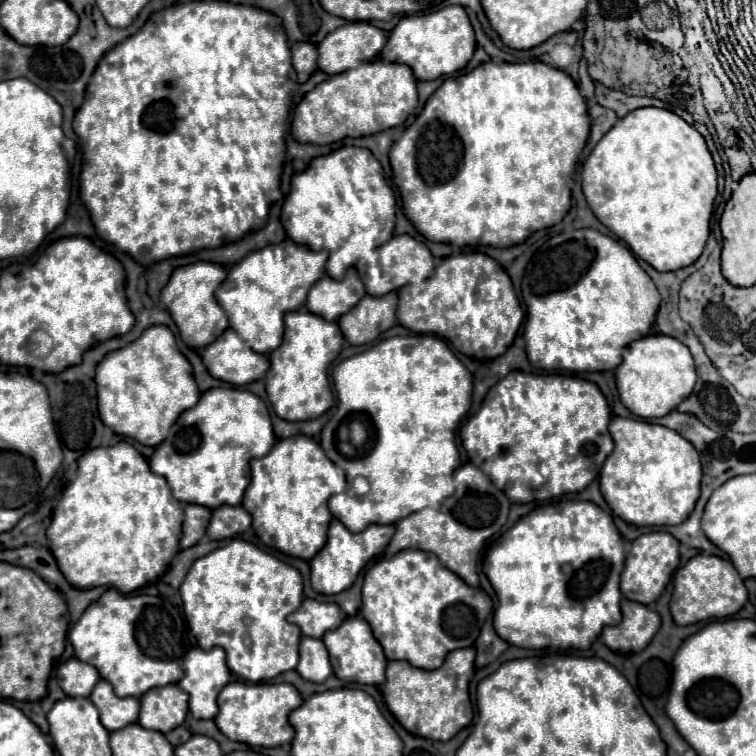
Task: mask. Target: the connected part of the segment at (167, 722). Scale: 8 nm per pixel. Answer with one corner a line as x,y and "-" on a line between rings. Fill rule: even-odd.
159,686
141,696
139,724
149,730
167,734
181,726
187,716
187,694
177,686

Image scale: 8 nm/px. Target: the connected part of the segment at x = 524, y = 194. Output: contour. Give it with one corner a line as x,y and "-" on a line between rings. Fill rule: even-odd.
485,62
459,78
447,78
431,94
415,122
393,144
389,160
405,214
427,240
507,248
563,220
571,206
567,178
573,174
587,138
587,102
569,74
543,62

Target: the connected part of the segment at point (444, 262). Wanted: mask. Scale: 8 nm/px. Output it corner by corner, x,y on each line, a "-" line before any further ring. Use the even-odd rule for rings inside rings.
463,252
457,256
436,258
433,256
433,274
419,282
419,284
407,284
399,290
399,308
397,318
399,322
419,334
435,334
447,342
455,350
459,350
465,356
491,360
501,356
513,343
517,330
525,320
525,313
521,310
521,304
517,300
517,294
513,290
511,278
501,268
501,264
493,258
489,258
483,252

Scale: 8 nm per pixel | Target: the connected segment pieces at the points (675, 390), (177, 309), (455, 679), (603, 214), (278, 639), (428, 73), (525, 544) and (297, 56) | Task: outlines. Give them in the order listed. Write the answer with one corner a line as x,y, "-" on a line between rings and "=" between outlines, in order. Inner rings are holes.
649,334
625,348
623,362
615,370
615,378
621,402
635,416
661,418
675,410
693,392
697,374
693,356
683,342
665,334
=
199,260
187,266
175,268
167,286
161,290
161,300
167,304
167,310
171,312
183,342
195,350
205,348
209,342
217,340
229,328
227,314
225,310
221,310
219,302
215,300
215,288
225,280
225,276
227,272
221,264
=
461,648
449,652
443,666
437,670
421,670
409,666
409,662
393,660
387,664
387,680
381,690
383,698
393,716
407,732
447,742
473,718
473,706
467,690
469,680
473,676
473,662
475,648
=
637,108
601,138
583,164
583,194
589,208
619,240
627,242
635,256
659,272
693,264
709,238
709,220
717,196
717,170
707,152
705,138
681,116
663,108
=
231,540
231,542
227,542
225,546
221,546
221,548
213,550
213,552
209,552
207,556
203,556
203,558
199,558
199,560
193,562
193,566
189,568
189,572
187,572
187,576
185,576
185,580
183,580
181,588
179,588
179,592
181,592
181,598
183,598
185,618
187,618
187,622
189,622
191,632
195,634
199,646
201,646
203,650
209,650
209,648
213,648
213,646
221,646
221,648
227,652
227,666
229,666
231,672
235,672
237,676
241,676
241,678
245,678
245,680
249,680
249,682
267,682
267,680
279,676
281,672
293,670
293,668
297,666
297,646
299,646
301,630
299,630
297,626
293,626
293,624
287,622
287,616
289,616
293,610
297,610
297,606
303,602
303,580
301,580
301,574
299,574
297,568
293,568
293,566
281,562
279,558
275,558
273,554
269,554
269,552
265,552
265,550
261,550
261,548
257,548
257,546
251,544
251,542
245,542
245,540
-
247,632
249,632
249,636
251,636
251,640
253,640
253,644
250,644
250,648
248,648
251,650
247,650
247,648
243,646
243,636
247,637
246,643
250,643
248,635
245,635
=
447,6
431,14
403,16
391,30
381,52
385,62
403,62
411,66
417,80
437,80
467,66
475,52
475,34
463,6
=
559,500
559,502
551,502
551,504
543,504
533,508
529,514
521,516
517,520
515,526
511,526
501,540
487,552
485,560
483,560
483,572
487,574
497,598
499,598
499,608
495,610
495,618
493,618
493,626
497,630
497,634
507,640
513,646
519,648
533,648
533,650
541,650
541,648
579,648
579,650
587,650
595,638
601,634
601,630
605,626
615,626
617,622
621,622
621,590
619,590
619,578
621,578
621,566
625,566
625,550
623,550
623,538
611,518
609,512
601,510
597,504
593,502
585,502
585,500
=
295,42
291,46
293,66
297,70
297,80
305,82
317,70
317,48
311,42

